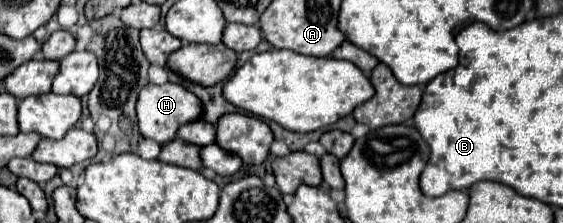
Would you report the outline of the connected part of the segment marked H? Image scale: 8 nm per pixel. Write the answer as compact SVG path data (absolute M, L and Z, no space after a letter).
M165 83L165 85L145 85L139 93L137 99L137 123L139 123L139 131L143 137L153 139L157 143L167 143L177 135L177 129L183 123L195 121L201 117L201 101L187 91L183 85L173 85L173 83Z

